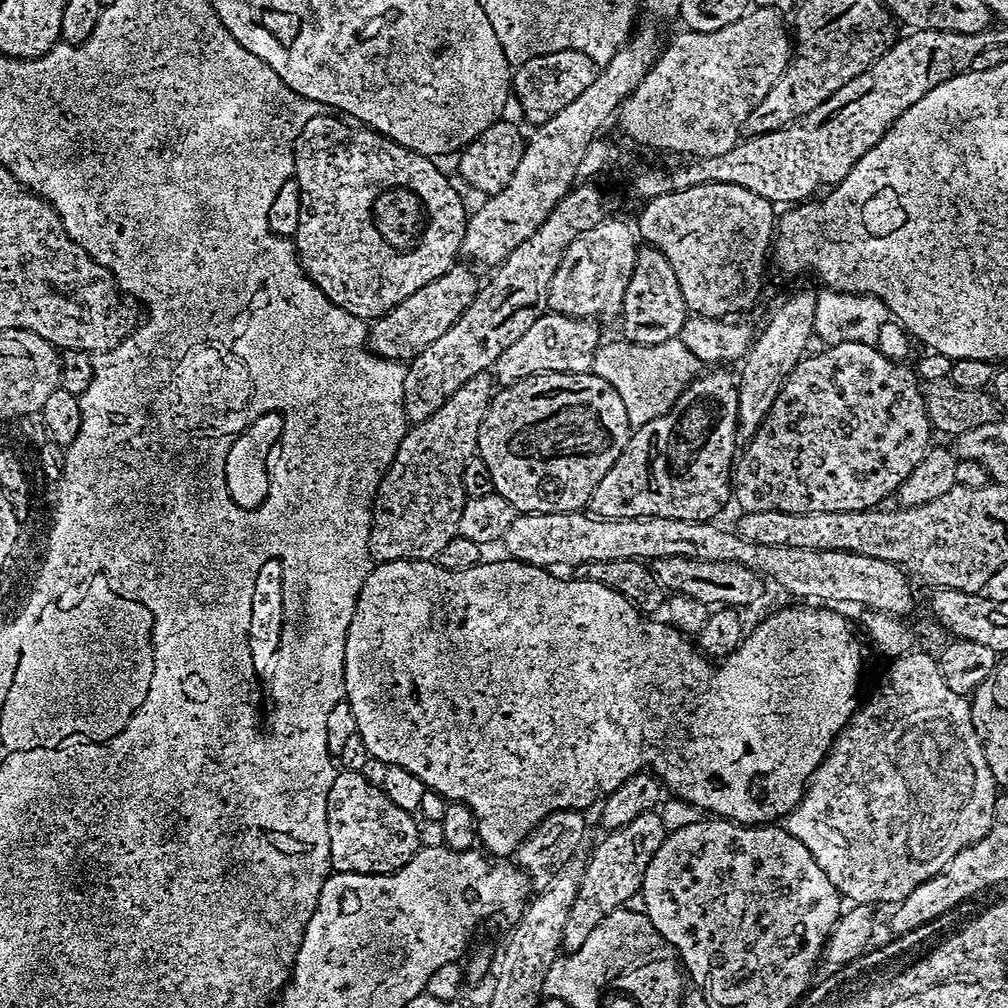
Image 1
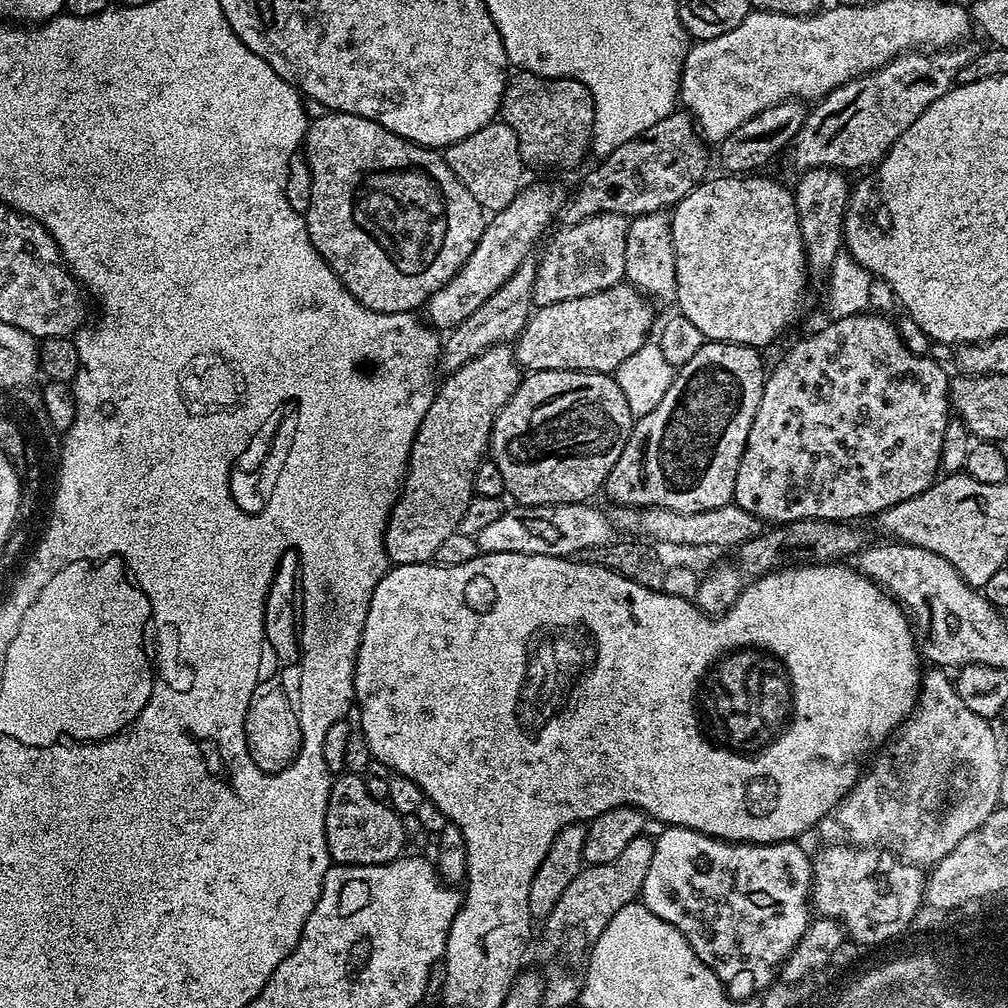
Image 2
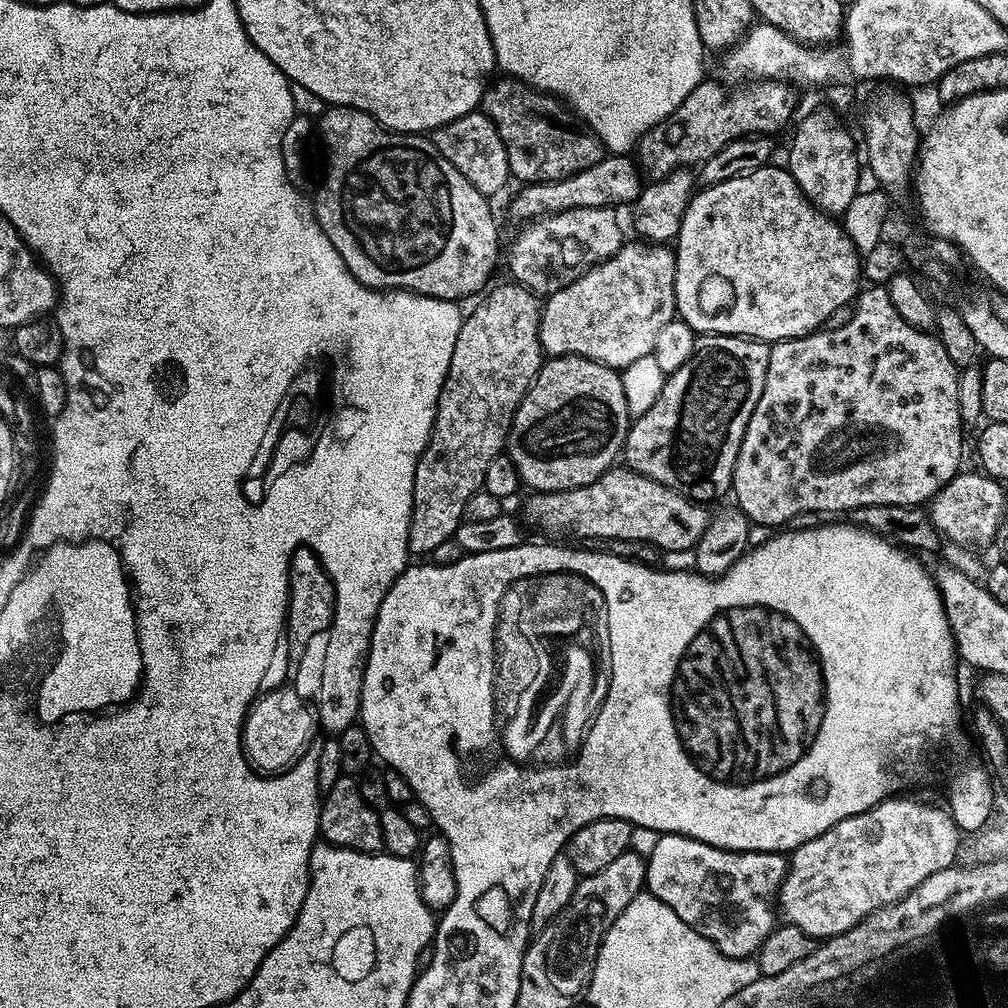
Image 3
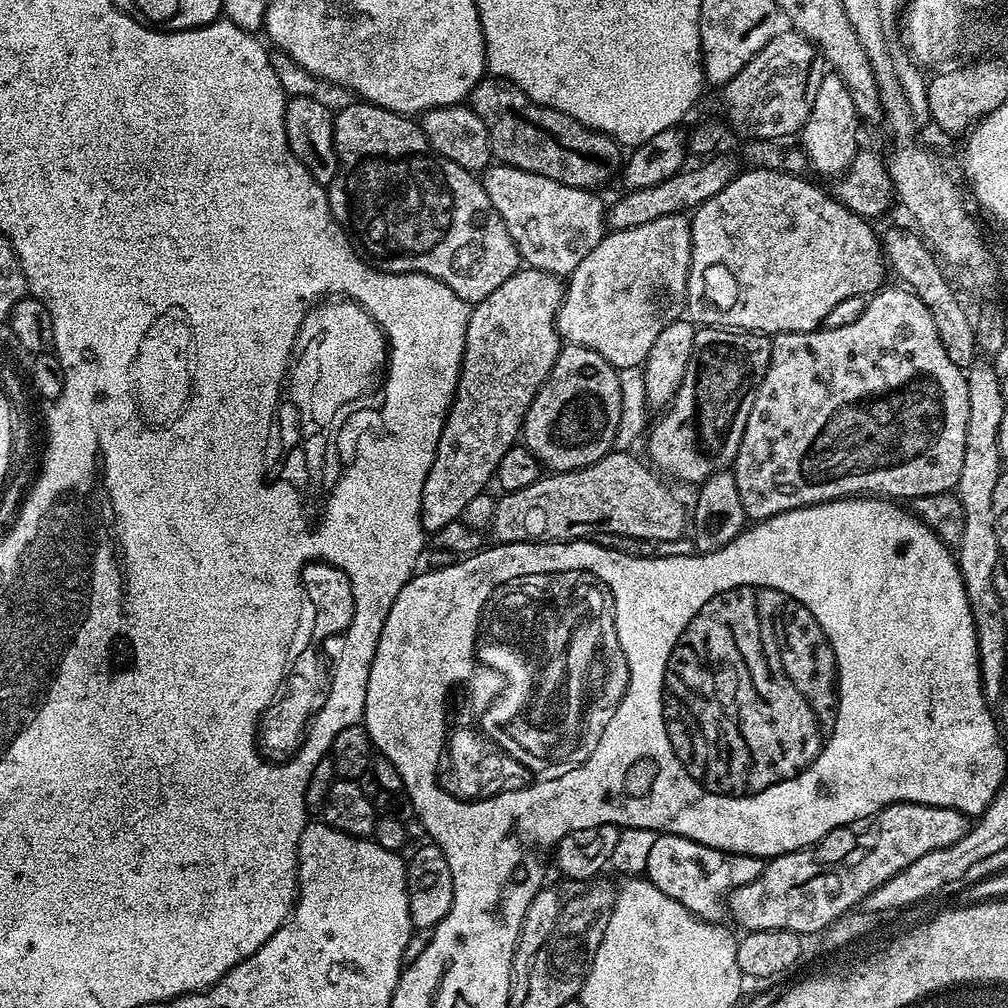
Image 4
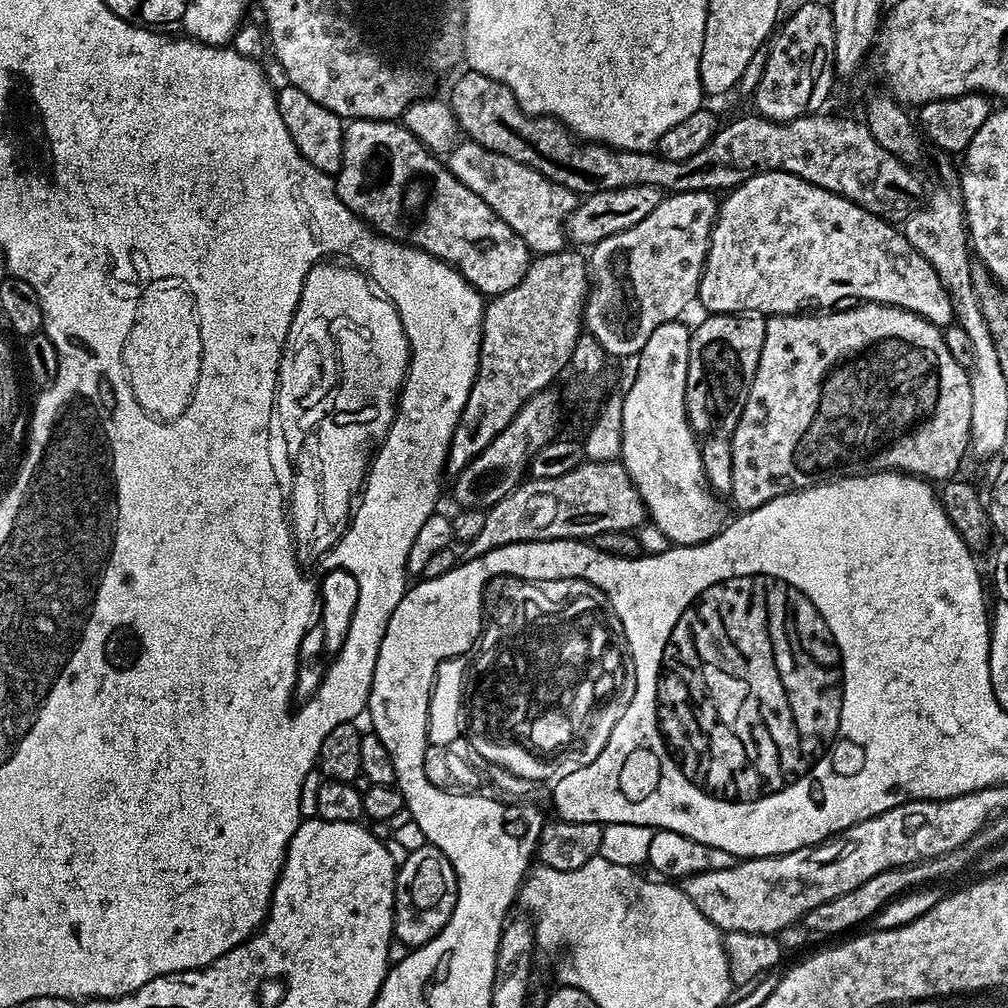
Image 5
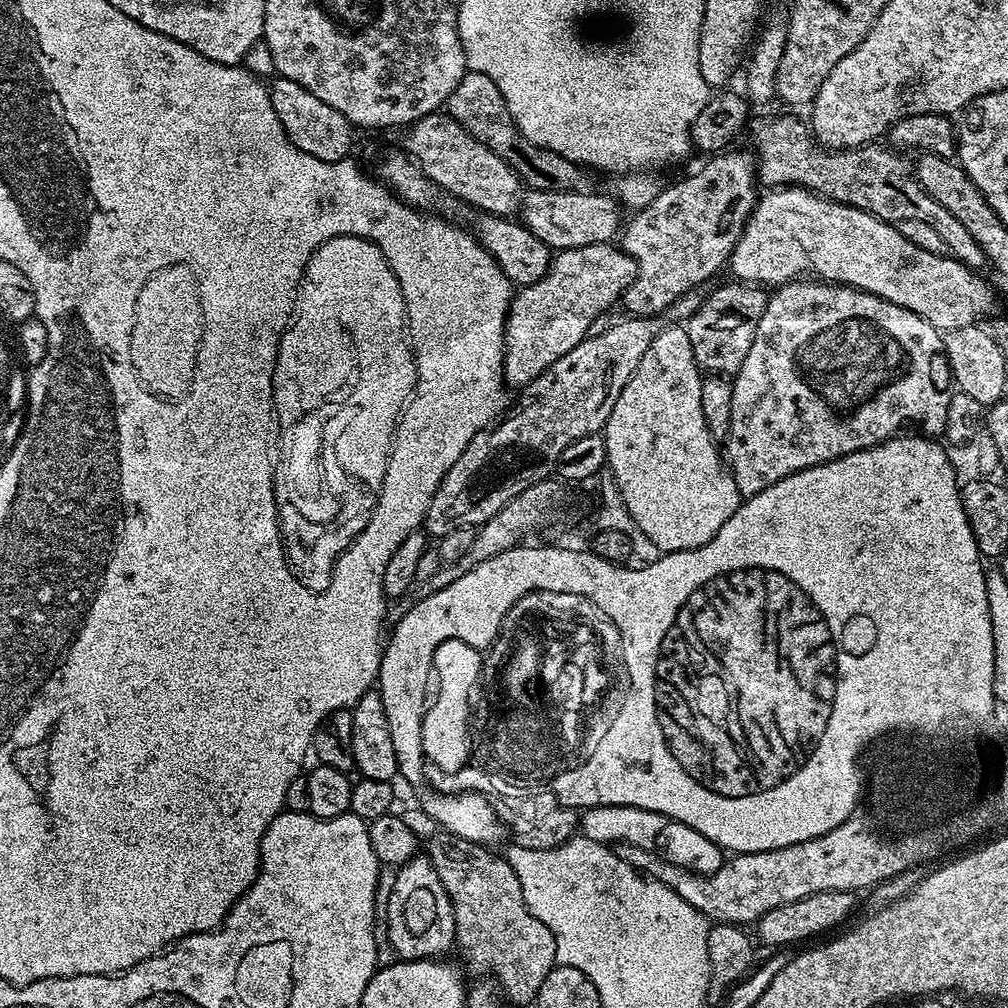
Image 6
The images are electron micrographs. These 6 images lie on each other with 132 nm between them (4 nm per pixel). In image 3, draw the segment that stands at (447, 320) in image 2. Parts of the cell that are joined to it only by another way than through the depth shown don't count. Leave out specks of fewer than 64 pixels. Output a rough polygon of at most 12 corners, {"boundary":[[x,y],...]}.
{"boundary":[[608,154],[565,180],[524,184],[508,212],[519,222],[571,208],[632,206],[641,169]]}

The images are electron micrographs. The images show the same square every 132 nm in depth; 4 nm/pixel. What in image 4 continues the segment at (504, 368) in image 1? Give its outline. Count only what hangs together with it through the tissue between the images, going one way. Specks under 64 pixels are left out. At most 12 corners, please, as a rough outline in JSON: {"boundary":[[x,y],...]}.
{"boundary":[[692,221],[609,231],[567,277],[561,341],[641,367],[685,315]]}

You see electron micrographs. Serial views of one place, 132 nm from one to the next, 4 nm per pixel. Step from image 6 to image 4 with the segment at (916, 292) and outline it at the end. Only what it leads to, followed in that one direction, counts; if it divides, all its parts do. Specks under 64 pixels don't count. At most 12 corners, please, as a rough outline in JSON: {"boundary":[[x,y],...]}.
{"boundary":[[800,174],[691,213],[697,325],[815,332],[885,283],[878,232]]}

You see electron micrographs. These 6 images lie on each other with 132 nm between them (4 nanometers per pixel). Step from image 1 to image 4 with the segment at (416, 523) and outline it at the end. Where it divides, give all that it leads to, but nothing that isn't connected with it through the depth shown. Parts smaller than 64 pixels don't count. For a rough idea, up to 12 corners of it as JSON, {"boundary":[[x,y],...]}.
{"boundary":[[521,267],[468,313],[422,486],[434,534],[493,483],[558,358],[565,281]]}

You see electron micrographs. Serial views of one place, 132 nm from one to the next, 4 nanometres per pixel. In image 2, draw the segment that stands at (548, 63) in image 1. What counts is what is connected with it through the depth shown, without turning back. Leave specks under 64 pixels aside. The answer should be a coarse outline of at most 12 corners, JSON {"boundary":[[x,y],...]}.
{"boundary":[[523,70],[499,119],[529,169],[589,155],[594,98],[577,80]]}

